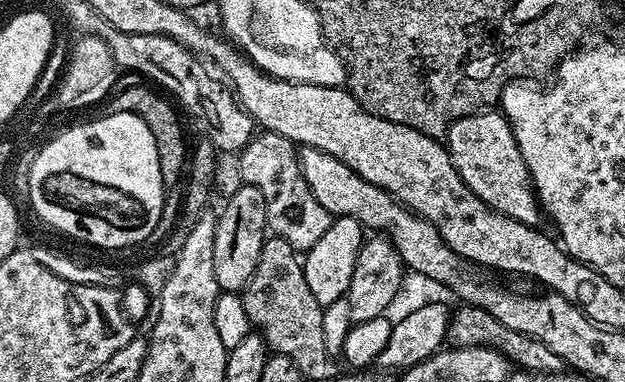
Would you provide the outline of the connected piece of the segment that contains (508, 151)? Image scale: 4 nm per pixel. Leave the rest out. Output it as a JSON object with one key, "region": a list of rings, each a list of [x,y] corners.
{"region":[[[477,110],[472,116],[464,116],[449,125],[447,133],[447,147],[449,157],[465,185],[487,206],[494,208],[499,214],[507,218],[515,218],[515,222],[540,225],[543,220],[543,209],[538,201],[533,180],[527,170],[527,162],[523,162],[523,154],[519,154],[519,146],[515,142],[513,125],[500,111]]]}

